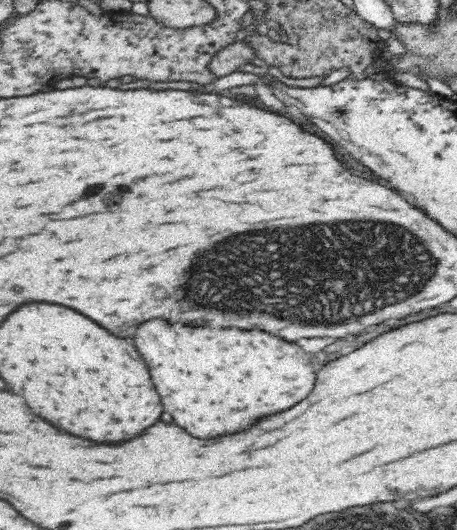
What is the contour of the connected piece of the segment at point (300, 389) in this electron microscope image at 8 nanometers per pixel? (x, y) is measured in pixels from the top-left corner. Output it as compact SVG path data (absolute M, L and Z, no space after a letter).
M150 318L138 326L132 342L150 370L164 410L198 438L240 430L262 414L290 408L314 388L316 368L310 356L298 344L264 330L188 326Z

